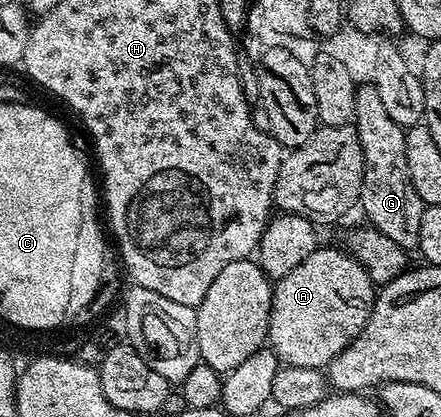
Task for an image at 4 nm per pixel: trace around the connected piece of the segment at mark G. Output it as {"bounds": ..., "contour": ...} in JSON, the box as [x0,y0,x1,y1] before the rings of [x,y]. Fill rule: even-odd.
{"bounds":[353,83,425,250],"contour":[[[364,83],[356,88],[353,124],[363,148],[363,186],[359,205],[371,220],[368,221],[370,228],[381,235],[389,235],[389,239],[393,239],[393,243],[402,249],[418,250],[421,215],[425,206],[409,179],[409,162],[405,159],[405,129],[389,117],[375,85]]]}

